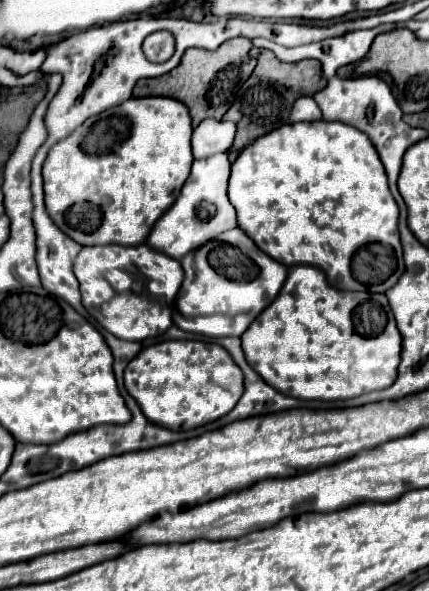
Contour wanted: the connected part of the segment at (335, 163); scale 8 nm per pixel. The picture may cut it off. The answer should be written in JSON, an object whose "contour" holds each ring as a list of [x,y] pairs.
{"contour":[[[329,121],[291,123],[291,125],[283,125],[283,127],[279,127],[279,129],[271,131],[271,133],[267,133],[267,135],[255,139],[251,145],[247,145],[247,147],[239,153],[239,157],[235,159],[235,163],[233,163],[233,167],[231,167],[229,201],[231,201],[231,205],[233,205],[235,211],[237,211],[237,223],[239,223],[239,227],[255,241],[255,245],[259,245],[259,249],[263,249],[263,253],[267,253],[269,257],[273,257],[275,261],[279,261],[279,263],[283,263],[283,265],[287,265],[287,267],[291,267],[291,265],[301,265],[301,263],[319,267],[321,271],[325,271],[327,281],[329,281],[331,285],[335,285],[337,289],[343,289],[343,291],[363,291],[365,283],[361,285],[357,279],[367,279],[367,277],[373,277],[373,275],[367,275],[367,273],[361,275],[357,269],[375,269],[375,267],[379,267],[379,265],[375,265],[375,263],[377,263],[377,261],[383,263],[383,255],[387,257],[387,259],[385,259],[387,263],[381,265],[381,267],[391,267],[391,273],[389,273],[389,275],[381,275],[381,277],[375,275],[375,279],[371,279],[371,283],[373,283],[373,285],[383,285],[383,287],[381,287],[381,291],[373,291],[373,285],[367,283],[367,287],[371,287],[371,289],[369,289],[371,293],[385,293],[385,291],[387,291],[387,289],[385,289],[385,285],[387,285],[385,281],[393,281],[393,285],[395,285],[397,279],[399,279],[399,277],[403,275],[403,271],[405,271],[403,255],[393,255],[395,251],[401,251],[399,231],[397,231],[399,209],[397,209],[397,203],[395,203],[395,199],[393,199],[393,195],[391,195],[391,191],[389,191],[389,187],[387,187],[387,175],[385,175],[383,163],[381,163],[381,159],[379,159],[375,147],[373,147],[373,143],[369,141],[369,137],[367,137],[365,133],[361,133],[359,129],[351,127],[351,125],[345,125],[345,123],[329,123]]]}

